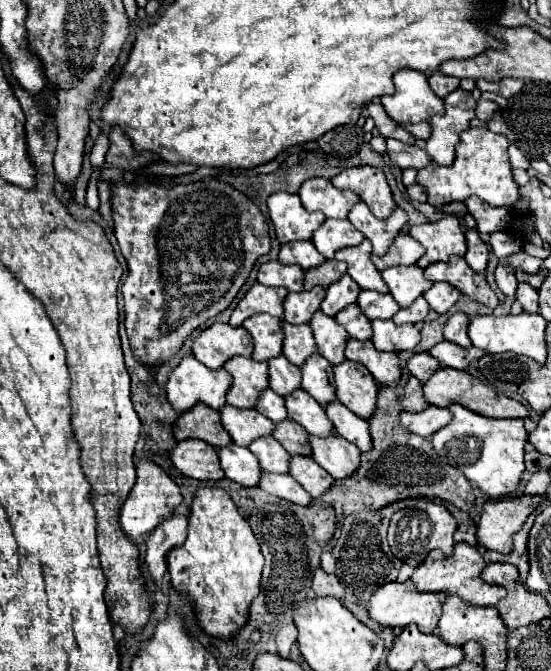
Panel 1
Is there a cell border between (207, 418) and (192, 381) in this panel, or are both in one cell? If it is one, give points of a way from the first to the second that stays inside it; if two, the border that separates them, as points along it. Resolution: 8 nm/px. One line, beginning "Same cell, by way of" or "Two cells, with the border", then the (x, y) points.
Two cells, with the border (179, 415), (183, 411), (190, 410), (198, 402), (204, 403), (206, 406), (218, 411)

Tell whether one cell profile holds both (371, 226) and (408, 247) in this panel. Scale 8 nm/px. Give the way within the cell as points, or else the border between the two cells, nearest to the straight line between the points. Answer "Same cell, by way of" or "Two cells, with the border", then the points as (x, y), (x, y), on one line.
Two cells, with the border (373, 253), (378, 256), (383, 256), (389, 250), (389, 247), (392, 245), (392, 242), (394, 241), (394, 238), (401, 231), (406, 230)

